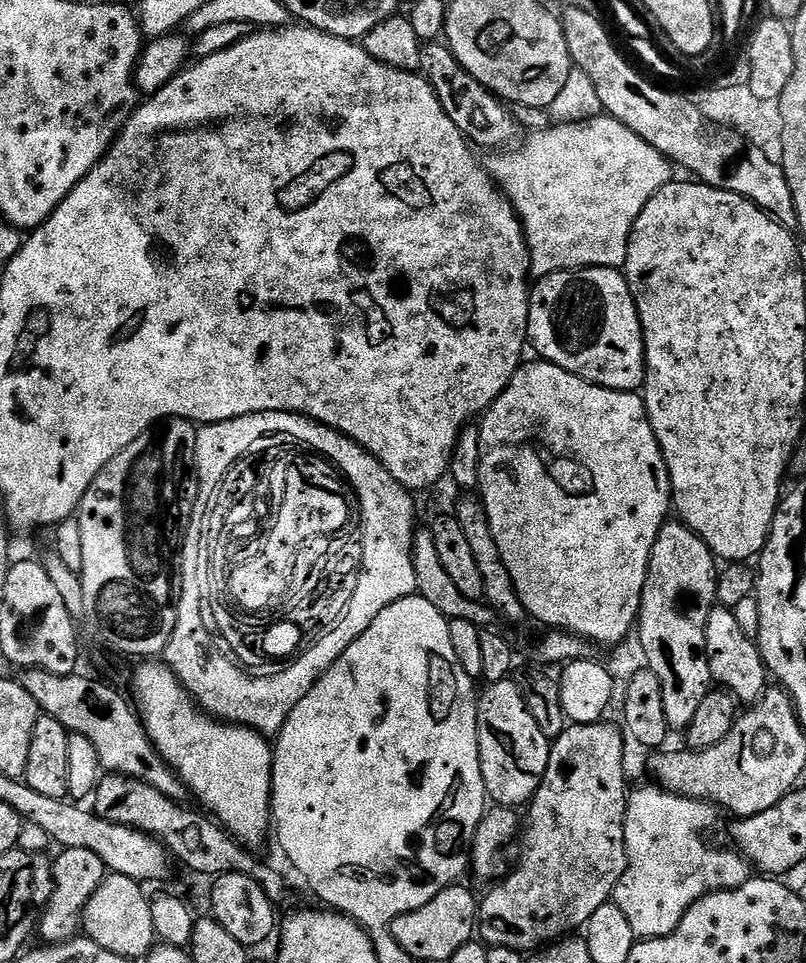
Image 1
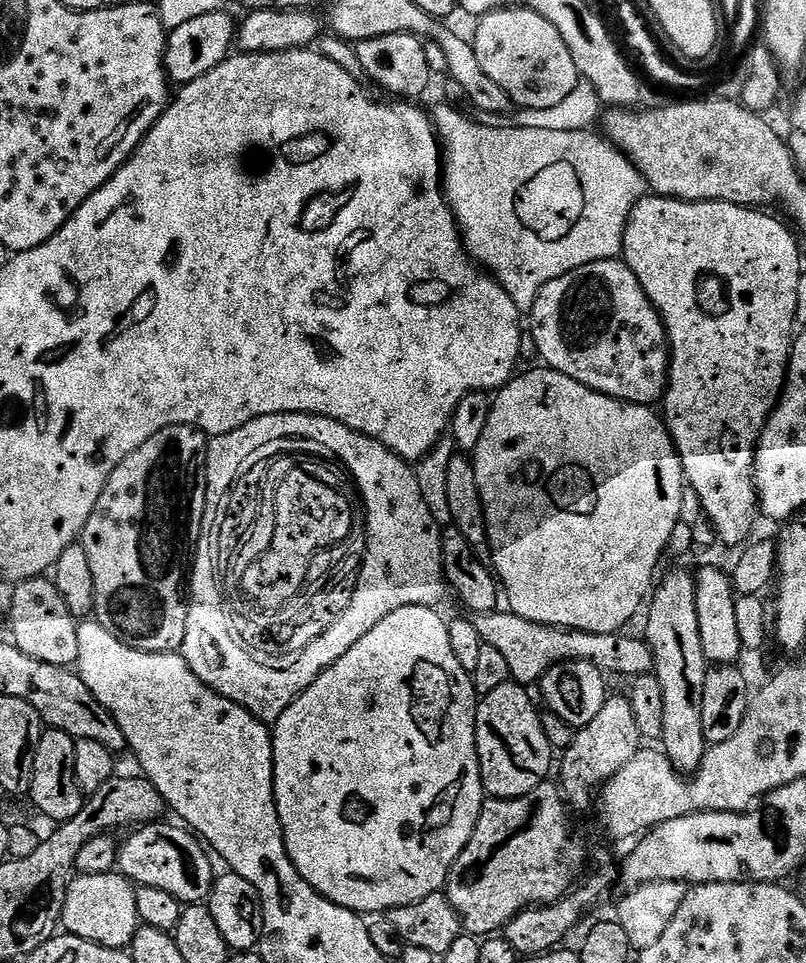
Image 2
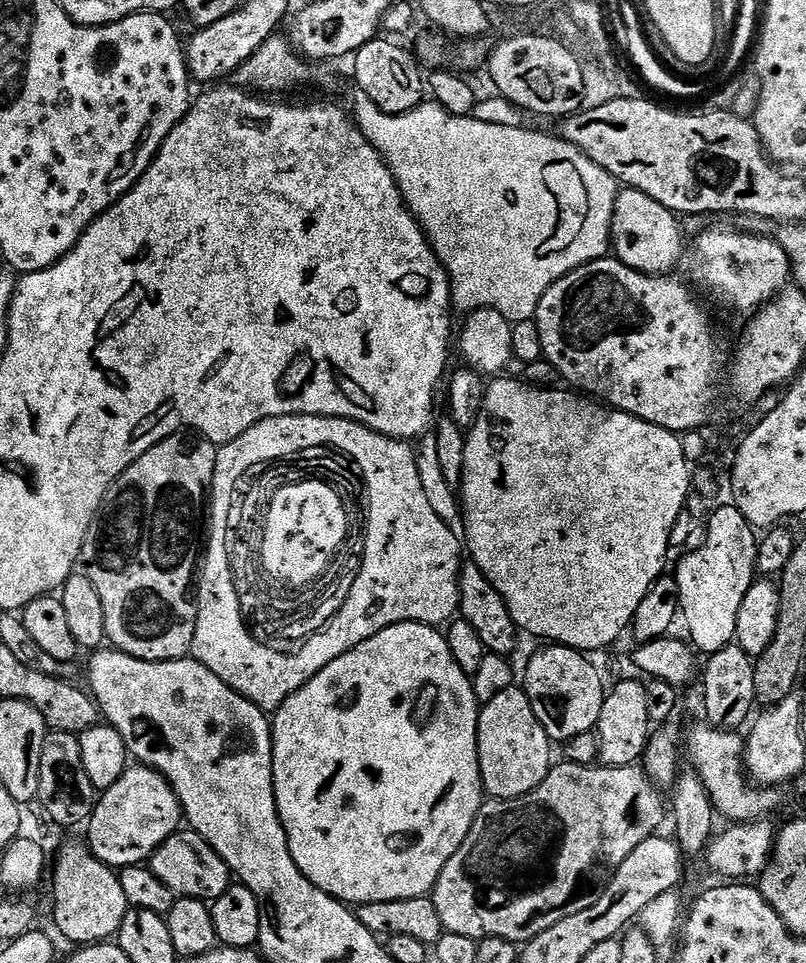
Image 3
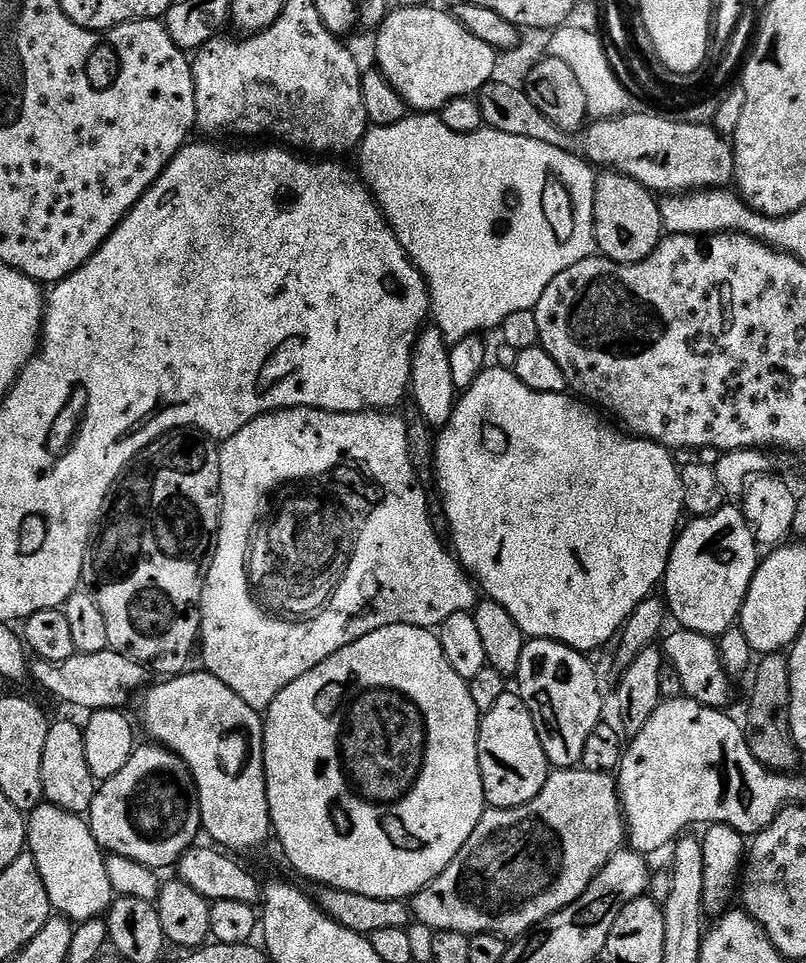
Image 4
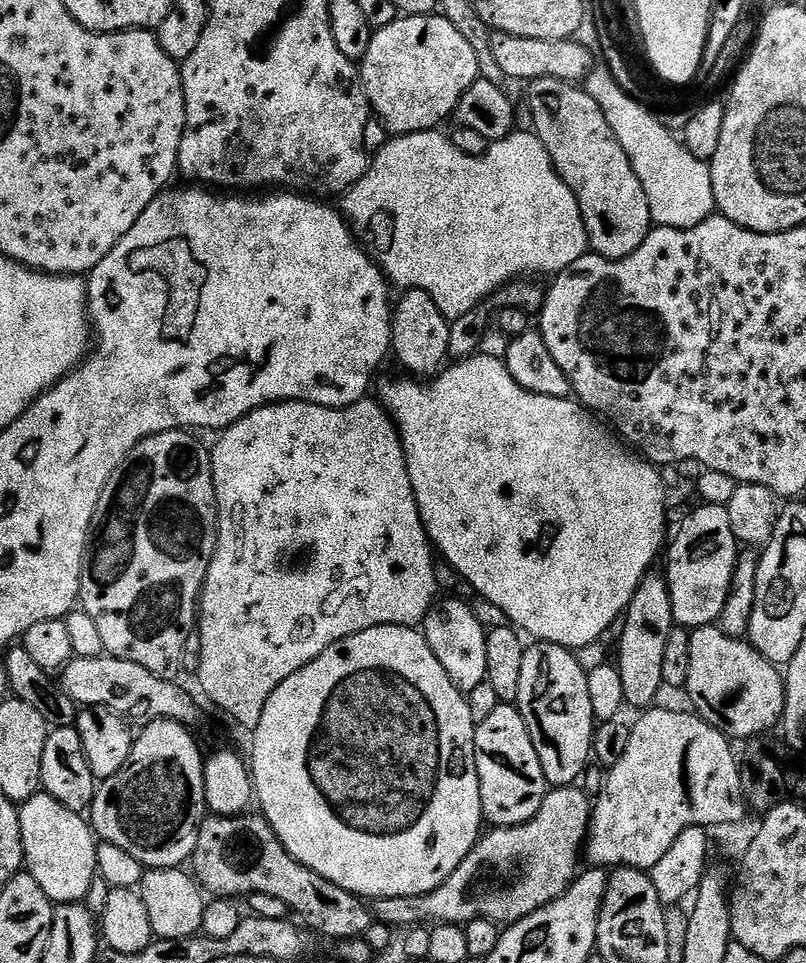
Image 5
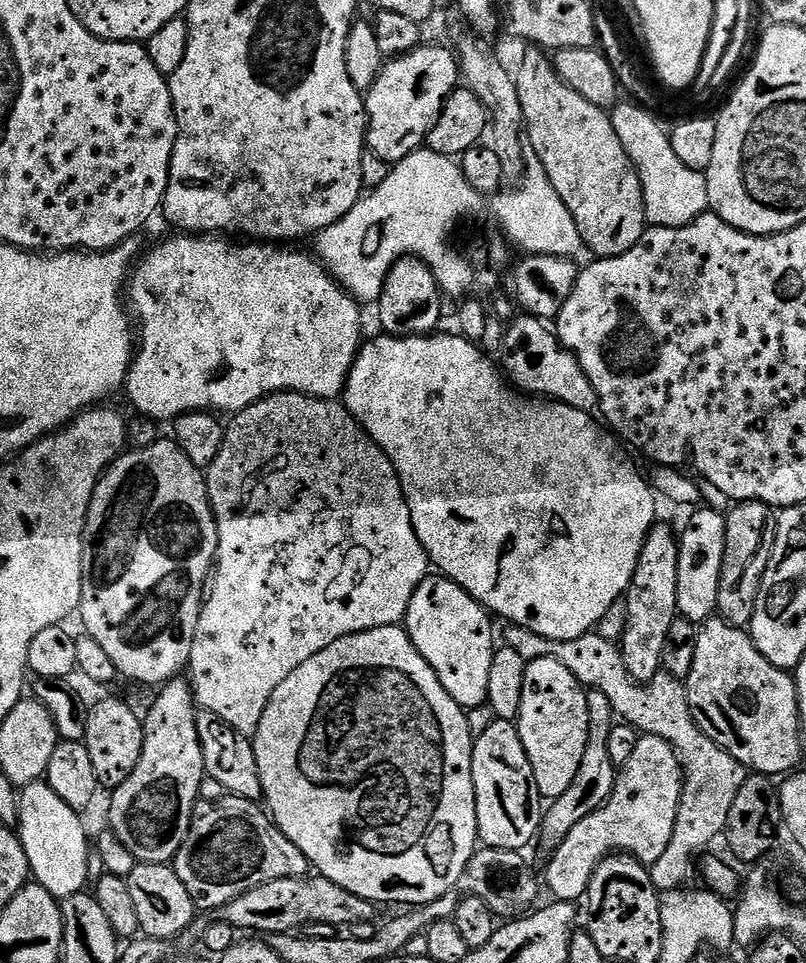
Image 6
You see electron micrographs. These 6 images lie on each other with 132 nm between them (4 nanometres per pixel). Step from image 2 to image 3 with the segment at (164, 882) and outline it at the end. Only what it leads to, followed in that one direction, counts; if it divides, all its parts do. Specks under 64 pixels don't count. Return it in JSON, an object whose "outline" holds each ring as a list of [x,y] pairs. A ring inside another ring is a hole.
{"outline":[[[181,830],[166,838],[166,842],[162,842],[162,846],[158,846],[152,855],[150,867],[180,898],[189,896],[211,902],[222,898],[222,894],[226,894],[226,890],[234,883],[234,874],[229,870],[228,863],[198,833],[191,830]]]}

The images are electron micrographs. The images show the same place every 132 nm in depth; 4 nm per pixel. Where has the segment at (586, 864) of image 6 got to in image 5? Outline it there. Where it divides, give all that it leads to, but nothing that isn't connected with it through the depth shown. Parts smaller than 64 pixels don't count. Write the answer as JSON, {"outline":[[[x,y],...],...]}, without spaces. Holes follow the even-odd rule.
{"outline":[[[653,706],[643,714],[637,715],[640,716],[636,720],[636,724],[633,723],[631,725],[632,733],[630,734],[630,743],[626,746],[626,754],[622,754],[622,758],[620,761],[613,766],[613,768],[607,769],[606,779],[603,781],[602,787],[599,789],[598,794],[600,797],[595,797],[593,806],[592,806],[592,822],[588,825],[588,839],[586,841],[586,860],[589,865],[599,866],[605,870],[611,869],[613,866],[623,866],[625,868],[638,868],[641,870],[650,870],[654,866],[658,865],[658,862],[661,861],[662,856],[666,854],[667,851],[674,844],[674,840],[678,838],[680,834],[682,834],[684,828],[688,827],[698,827],[705,830],[712,830],[717,824],[722,823],[742,823],[746,820],[746,817],[749,815],[750,809],[748,803],[744,800],[744,791],[742,790],[742,782],[740,781],[740,762],[737,756],[737,753],[732,752],[732,747],[734,747],[733,741],[729,739],[729,737],[723,736],[722,733],[718,731],[714,726],[710,726],[702,719],[702,717],[693,714],[691,711],[688,712],[675,712],[672,708],[660,708],[661,706]]]}

